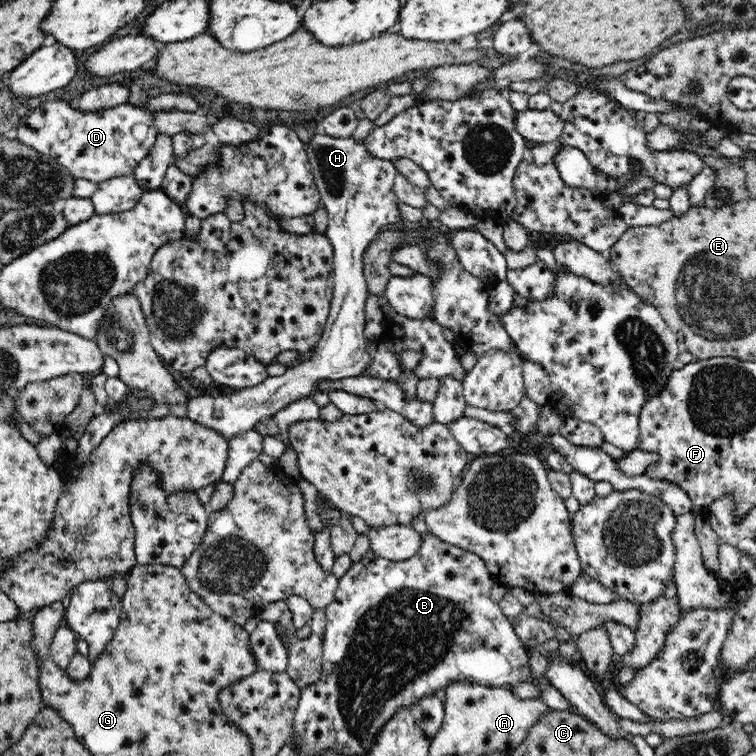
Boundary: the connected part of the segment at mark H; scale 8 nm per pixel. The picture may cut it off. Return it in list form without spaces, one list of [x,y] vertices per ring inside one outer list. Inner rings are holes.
[[[319,130],[312,135],[311,143],[305,146],[321,202],[328,211],[324,233],[332,244],[334,283],[330,314],[322,338],[313,348],[313,355],[307,360],[298,361],[296,367],[286,370],[282,376],[269,376],[258,386],[232,394],[191,398],[186,416],[228,434],[228,439],[252,430],[261,418],[274,416],[286,403],[311,396],[316,392],[317,382],[366,376],[374,360],[364,336],[364,312],[369,294],[364,273],[364,253],[385,226],[402,224],[405,220],[398,205],[400,200],[393,191],[399,172],[391,162],[374,158],[364,143],[356,143],[352,137],[330,138]]]

